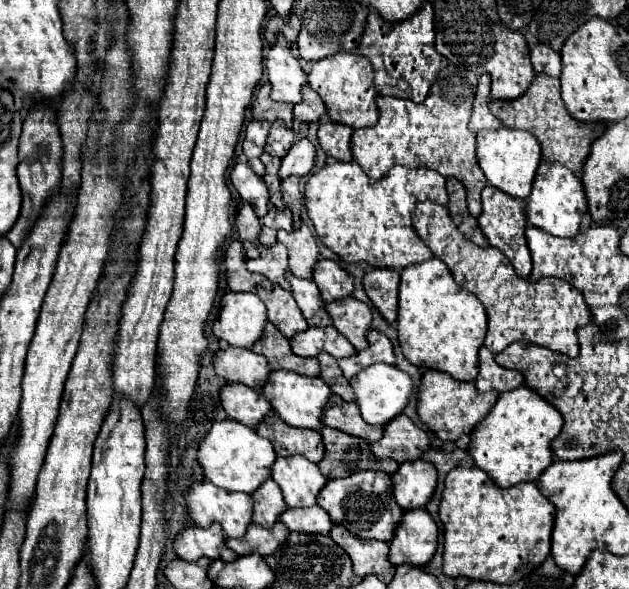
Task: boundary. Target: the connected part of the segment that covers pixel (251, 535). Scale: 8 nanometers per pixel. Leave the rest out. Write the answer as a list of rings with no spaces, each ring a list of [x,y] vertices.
[[[275,522],[271,528],[263,528],[263,526],[251,524],[243,538],[237,538],[237,540],[225,538],[225,544],[227,546],[233,544],[233,548],[235,548],[235,544],[243,542],[247,552],[261,552],[263,556],[269,556],[269,554],[273,554],[273,550],[277,550],[277,546],[281,542],[285,542],[287,536],[289,536],[289,530],[281,522]]]

